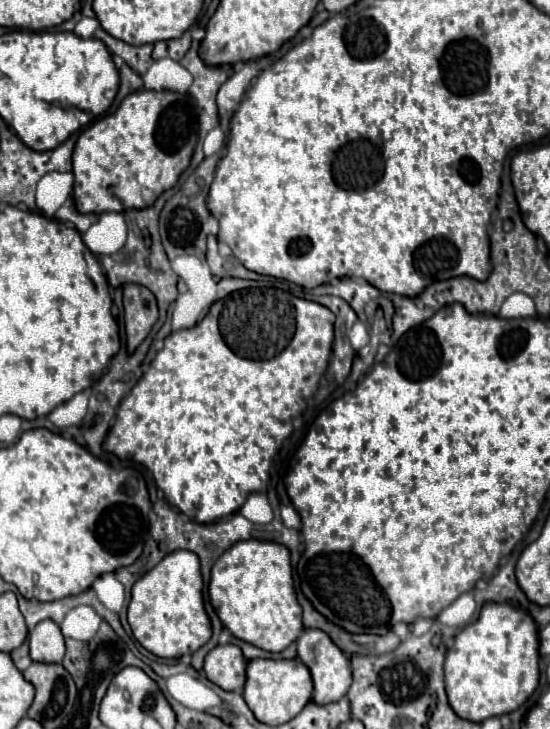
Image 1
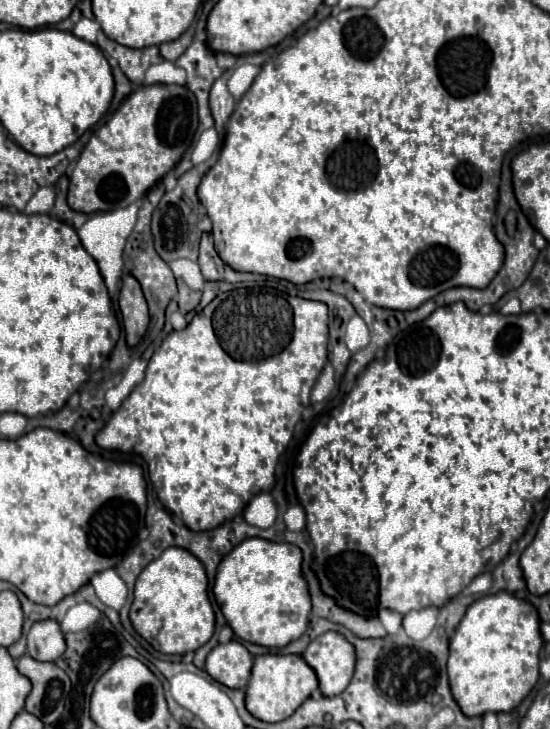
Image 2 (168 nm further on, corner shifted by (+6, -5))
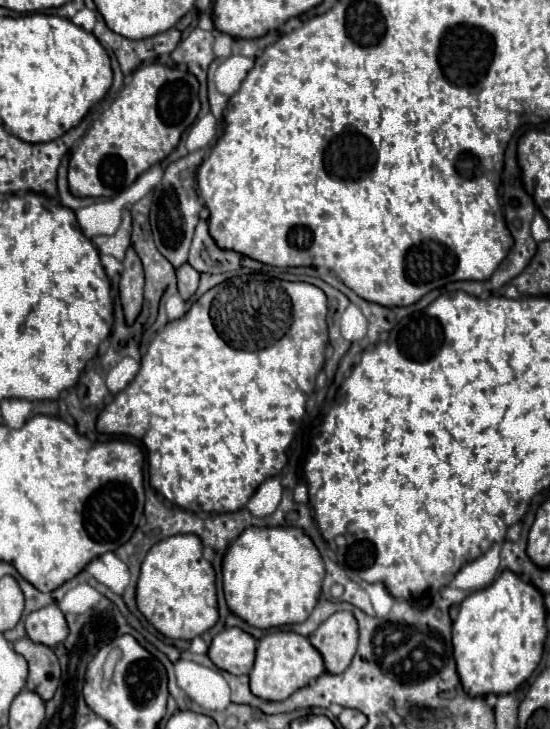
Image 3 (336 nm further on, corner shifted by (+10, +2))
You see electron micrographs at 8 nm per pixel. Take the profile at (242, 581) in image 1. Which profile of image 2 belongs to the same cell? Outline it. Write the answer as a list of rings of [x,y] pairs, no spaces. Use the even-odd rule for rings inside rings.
[[[244,539],[224,563],[220,563],[214,583],[214,597],[232,627],[232,631],[250,643],[258,643],[264,647],[284,647],[290,641],[298,639],[310,621],[312,601],[310,601],[310,589],[302,575],[302,551],[292,543],[274,543],[268,539]]]

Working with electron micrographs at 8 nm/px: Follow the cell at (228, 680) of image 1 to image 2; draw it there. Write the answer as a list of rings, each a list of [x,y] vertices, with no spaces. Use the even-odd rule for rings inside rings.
[[[228,641],[216,645],[208,653],[204,669],[218,683],[232,689],[244,689],[248,685],[252,665],[254,657],[250,655],[250,651],[238,641]]]

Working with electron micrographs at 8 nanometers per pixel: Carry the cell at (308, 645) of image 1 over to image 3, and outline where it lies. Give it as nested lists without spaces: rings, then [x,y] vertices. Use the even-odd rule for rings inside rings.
[[[352,612],[332,614],[316,632],[308,636],[310,644],[324,658],[326,672],[340,674],[350,666],[358,644],[358,624]]]

